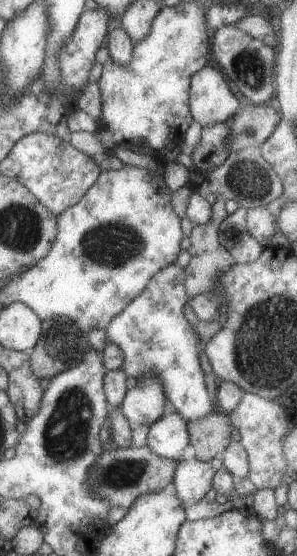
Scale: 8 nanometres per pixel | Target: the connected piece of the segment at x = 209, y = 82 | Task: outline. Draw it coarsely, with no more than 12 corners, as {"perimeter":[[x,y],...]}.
{"perimeter":[[213,66],[190,78],[188,107],[200,126],[241,108]]}

